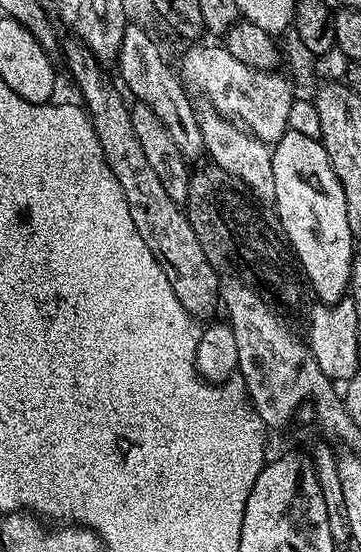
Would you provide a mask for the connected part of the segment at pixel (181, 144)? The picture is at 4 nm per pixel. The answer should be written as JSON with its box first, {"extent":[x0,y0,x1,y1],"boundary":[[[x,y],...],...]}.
{"extent":[116,24,206,163],"boundary":[[[134,24],[127,25],[116,59],[117,66],[118,74],[122,77],[123,84],[126,85],[125,93],[134,102],[142,102],[148,108],[152,108],[152,112],[156,112],[156,117],[160,119],[160,124],[168,128],[168,133],[172,135],[176,148],[180,148],[180,156],[184,156],[187,163],[197,163],[199,161],[197,158],[206,154],[204,136],[198,124],[199,113],[190,104],[189,96],[191,95],[184,87],[179,73],[175,67],[173,70],[166,63],[161,48],[154,43],[153,36],[144,27],[134,26]]]}

